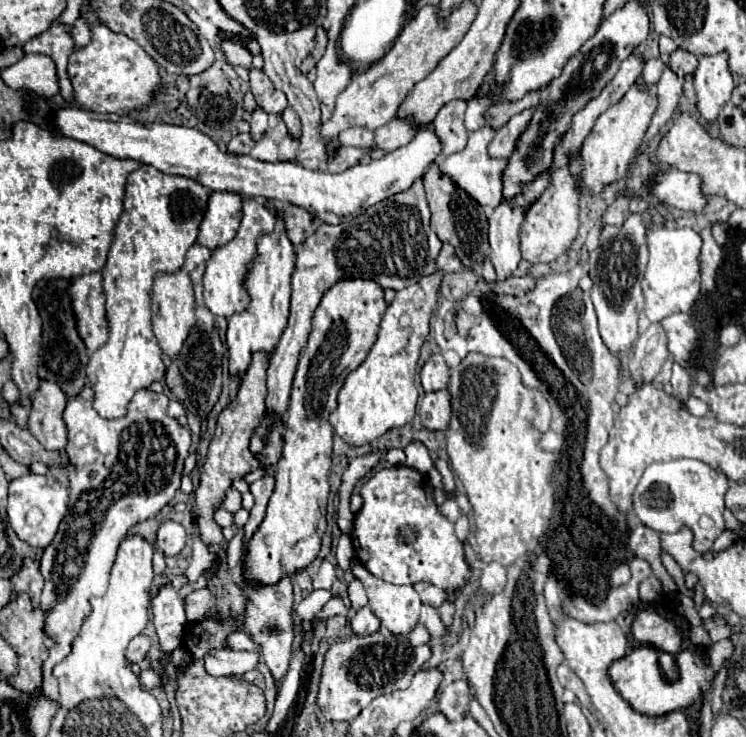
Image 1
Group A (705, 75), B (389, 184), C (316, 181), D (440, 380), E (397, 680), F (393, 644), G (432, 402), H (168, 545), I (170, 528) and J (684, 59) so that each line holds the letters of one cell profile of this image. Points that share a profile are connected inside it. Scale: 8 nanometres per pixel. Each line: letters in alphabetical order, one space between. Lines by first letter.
A
B C
D
E F
G
H I
J

